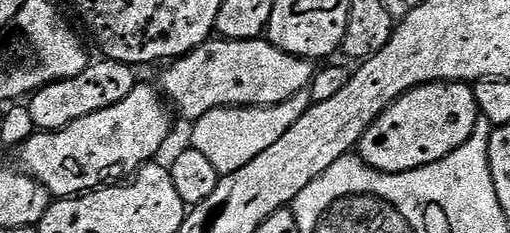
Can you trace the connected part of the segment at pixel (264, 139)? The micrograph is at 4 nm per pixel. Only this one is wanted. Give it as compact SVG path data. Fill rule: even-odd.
M302 93L276 106L226 106L214 110L198 118L190 127L190 145L213 163L213 168L217 168L220 176L232 174L245 168L245 164L249 164L253 156L265 152L269 144L281 140L281 136L285 136L285 132L289 132L289 128L297 124L308 105L308 95Z

